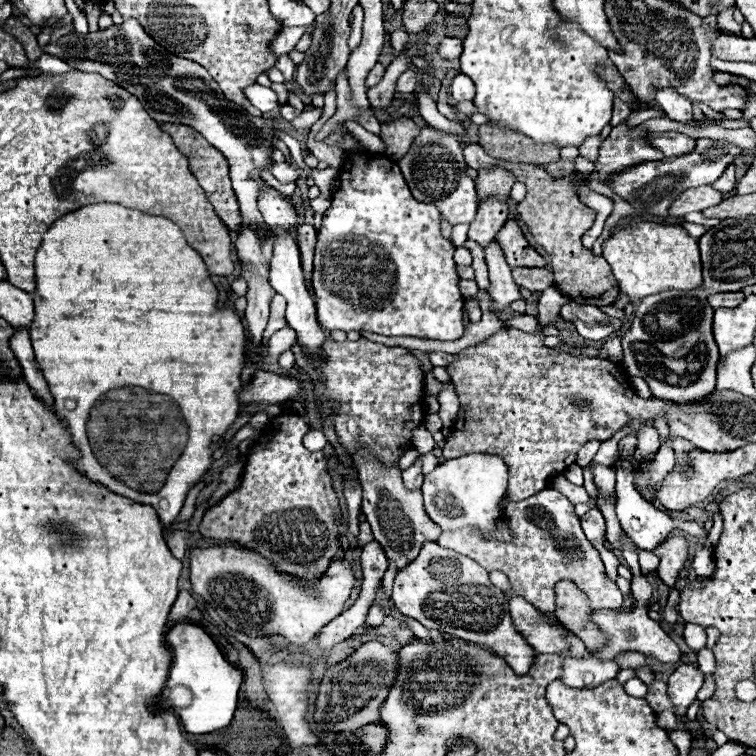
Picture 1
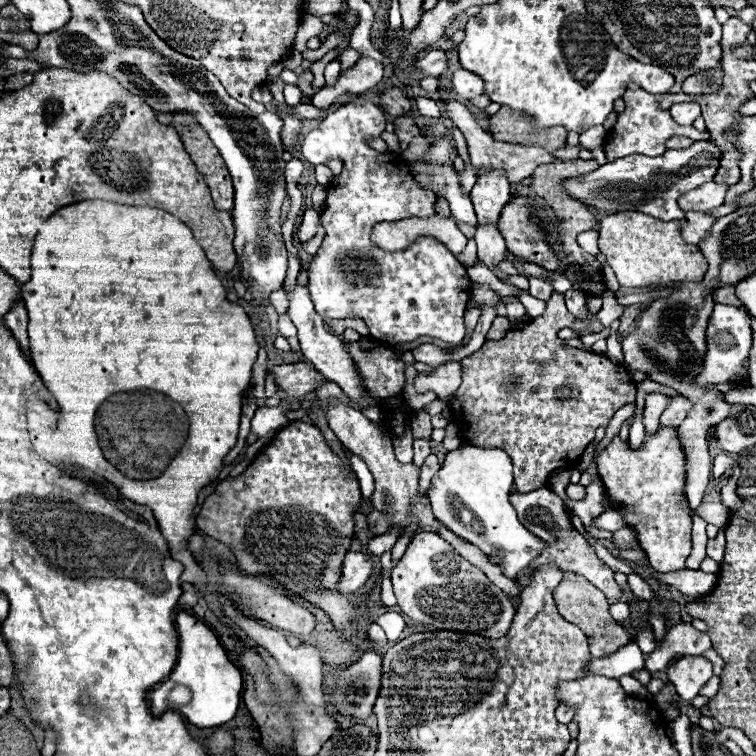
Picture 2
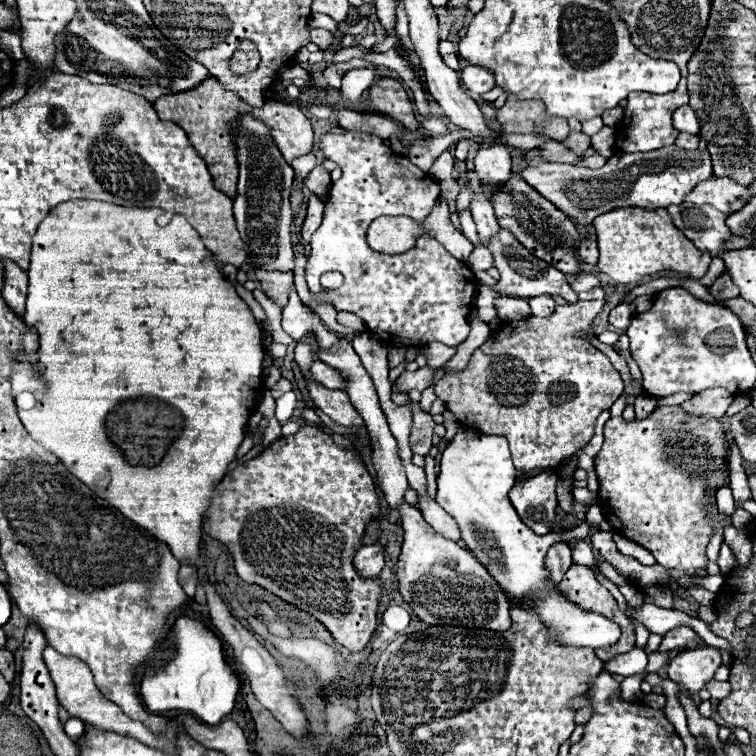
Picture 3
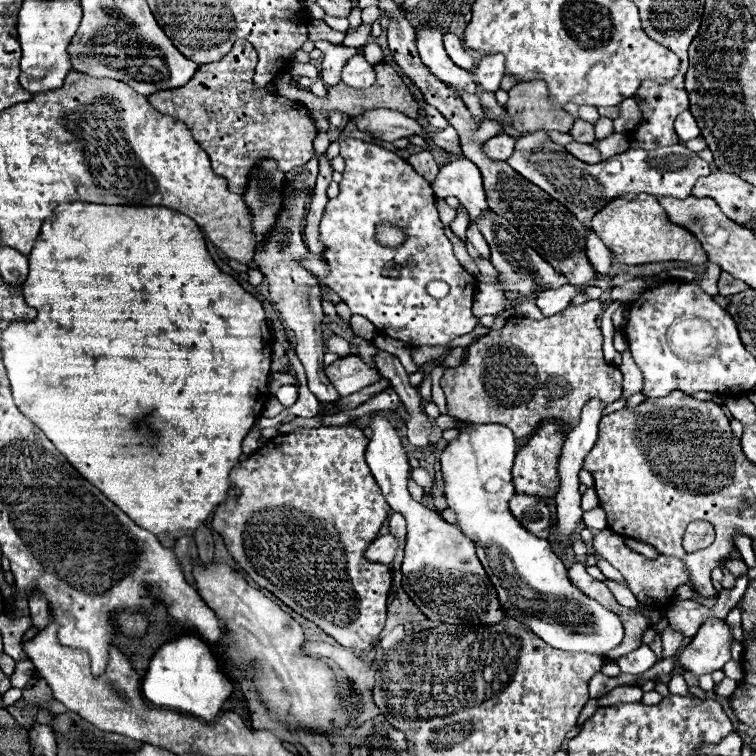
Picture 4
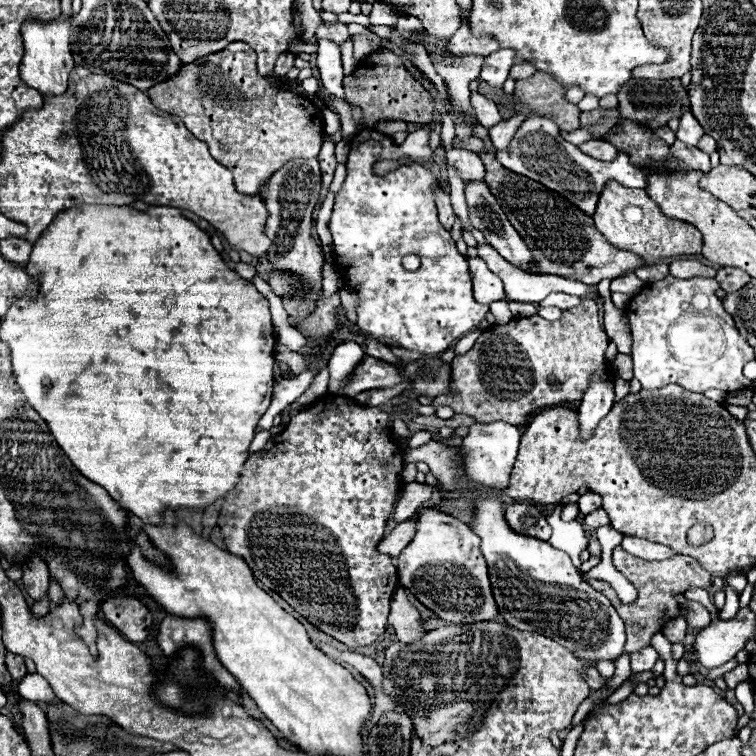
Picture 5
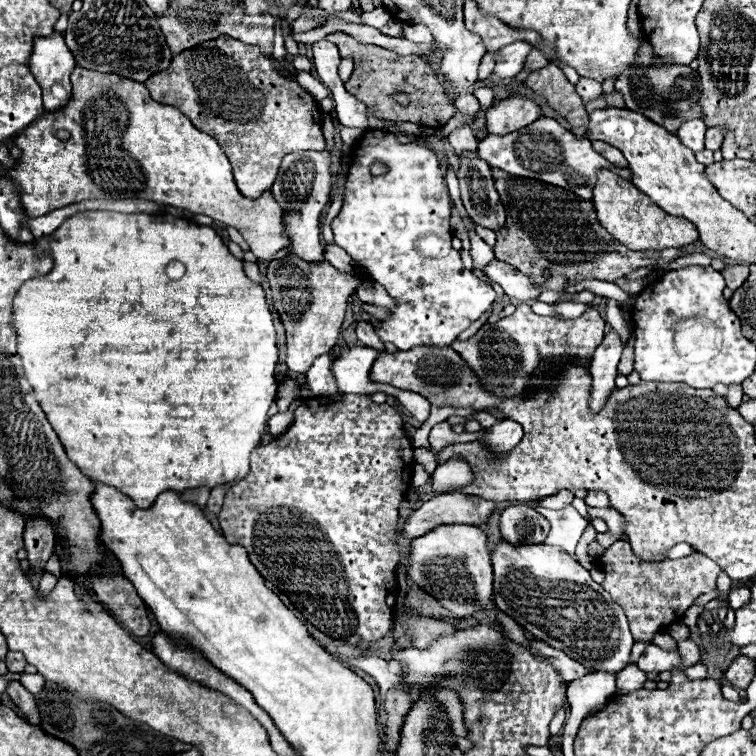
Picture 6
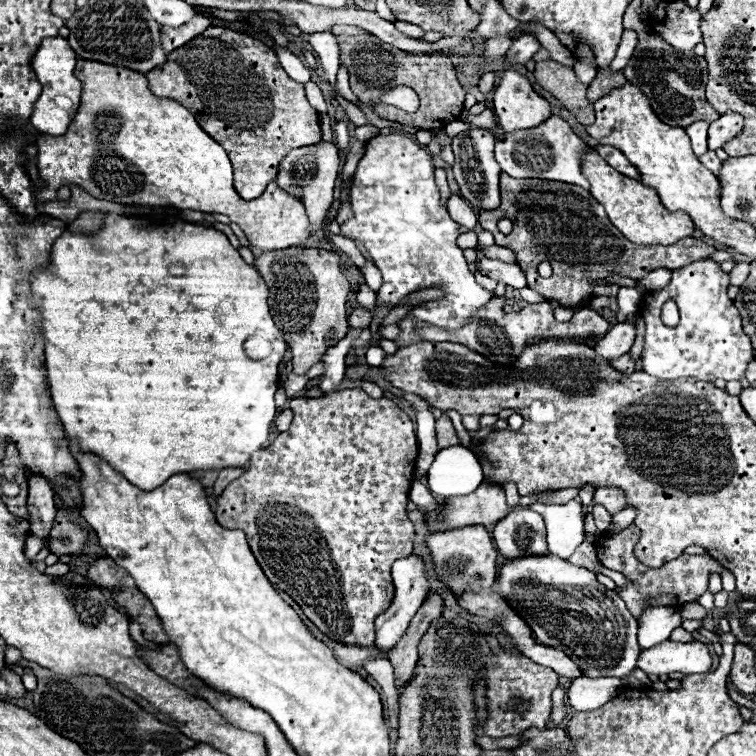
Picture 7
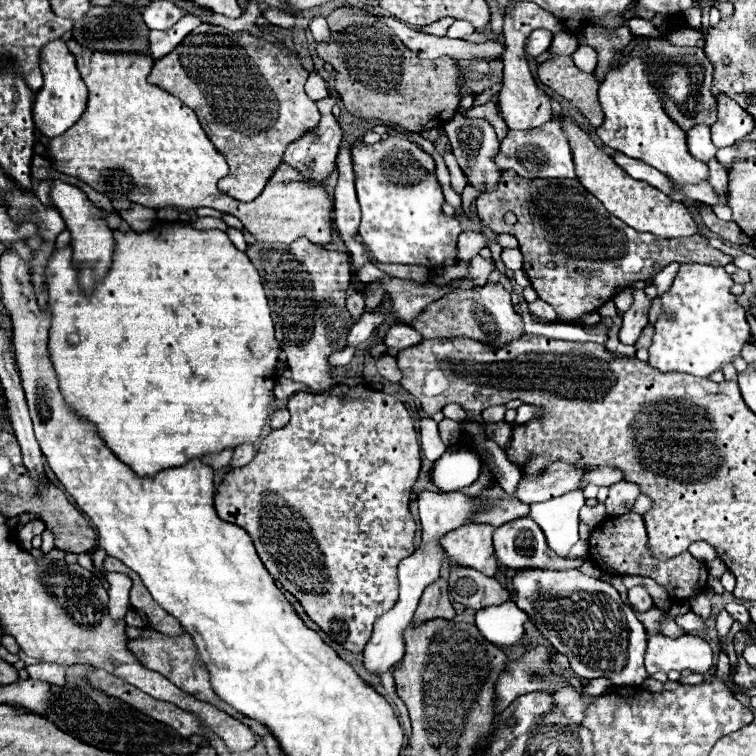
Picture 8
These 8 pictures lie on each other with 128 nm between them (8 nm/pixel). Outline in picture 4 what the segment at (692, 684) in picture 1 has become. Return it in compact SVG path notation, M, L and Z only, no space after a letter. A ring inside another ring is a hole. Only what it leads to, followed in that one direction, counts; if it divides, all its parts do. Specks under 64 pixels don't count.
M710 618L696 632L694 640L682 650L678 662L684 670L692 670L696 676L722 670L722 666L732 658L732 642L732 628L724 620Z

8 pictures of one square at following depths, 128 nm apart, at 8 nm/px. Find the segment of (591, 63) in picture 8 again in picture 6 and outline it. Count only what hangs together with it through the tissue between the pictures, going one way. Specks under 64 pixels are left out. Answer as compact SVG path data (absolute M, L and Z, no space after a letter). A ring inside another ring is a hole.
M580 78L578 84L576 84L576 90L578 90L578 94L582 96L582 100L588 102L588 100L600 96L602 84L598 84L596 80L590 80L590 78Z

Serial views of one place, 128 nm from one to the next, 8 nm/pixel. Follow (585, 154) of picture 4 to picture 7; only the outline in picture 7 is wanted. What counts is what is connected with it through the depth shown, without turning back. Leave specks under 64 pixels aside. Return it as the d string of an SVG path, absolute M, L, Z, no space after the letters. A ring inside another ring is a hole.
M598 144L596 146L596 150L598 150L598 154L612 166L612 168L616 168L618 172L622 172L624 176L628 176L628 178L634 178L634 180L640 180L642 176L640 176L640 172L626 160L626 156L622 156L622 152L618 152L616 148L610 148L610 146L602 146L602 144Z

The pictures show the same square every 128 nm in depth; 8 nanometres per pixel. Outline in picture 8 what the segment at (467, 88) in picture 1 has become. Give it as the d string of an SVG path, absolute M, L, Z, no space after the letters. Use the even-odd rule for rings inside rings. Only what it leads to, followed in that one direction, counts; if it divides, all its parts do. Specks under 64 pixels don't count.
M546 30L532 32L528 36L528 40L526 40L526 54L528 56L538 56L538 54L546 52L550 48L550 44L552 44L552 36L554 34L552 32L546 32Z

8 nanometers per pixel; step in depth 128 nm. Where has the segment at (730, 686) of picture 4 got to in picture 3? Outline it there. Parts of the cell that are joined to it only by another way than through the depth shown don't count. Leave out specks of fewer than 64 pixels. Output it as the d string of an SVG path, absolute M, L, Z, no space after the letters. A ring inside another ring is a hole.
M710 680L710 682L706 684L706 688L710 690L712 698L716 698L716 700L722 700L722 698L726 698L726 696L730 694L730 682L718 682L718 680Z

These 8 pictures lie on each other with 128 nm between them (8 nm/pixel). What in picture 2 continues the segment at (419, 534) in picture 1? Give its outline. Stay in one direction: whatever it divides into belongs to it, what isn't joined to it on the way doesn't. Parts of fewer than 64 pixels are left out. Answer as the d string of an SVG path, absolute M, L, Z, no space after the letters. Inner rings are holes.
M332 402L328 408L326 408L326 420L332 428L332 432L338 436L338 440L348 448L352 450L354 454L358 454L370 468L370 472L374 474L374 482L376 482L376 490L370 498L370 504L374 510L380 510L380 512L388 512L392 516L392 526L396 524L402 524L402 526L408 526L414 518L420 520L418 524L418 530L426 530L426 532L438 532L438 522L430 510L430 502L426 496L422 498L416 498L418 496L418 474L420 474L420 468L416 464L400 464L396 458L394 458L394 450L392 450L392 442L390 442L390 436L386 434L384 428L380 428L378 424L374 424L372 420L368 420L360 410L354 410L342 402ZM382 432L382 436L380 436ZM414 502L414 512L408 514L408 508L410 504Z

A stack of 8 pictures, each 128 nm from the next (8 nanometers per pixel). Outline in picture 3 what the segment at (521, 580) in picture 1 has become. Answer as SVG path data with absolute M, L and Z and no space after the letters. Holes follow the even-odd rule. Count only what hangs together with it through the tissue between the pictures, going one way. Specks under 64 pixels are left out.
M542 470L538 476L518 482L510 490L510 502L520 514L522 522L536 534L548 534L556 516L556 470ZM576 542L574 544L574 552L572 552L572 562L574 564L582 564L582 566L590 566L590 568L596 568L592 546L586 544L586 542Z

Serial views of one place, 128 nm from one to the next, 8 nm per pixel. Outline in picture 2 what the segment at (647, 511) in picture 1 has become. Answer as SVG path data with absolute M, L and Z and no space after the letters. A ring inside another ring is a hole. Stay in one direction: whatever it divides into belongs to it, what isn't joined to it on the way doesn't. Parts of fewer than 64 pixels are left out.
M640 410L640 412L634 416L634 424L630 426L630 442L634 444L634 448L642 442L642 436L644 436L644 424L642 424L642 418L644 418L644 410ZM602 512L596 520L594 520L594 526L600 528L600 530L610 530L610 532L616 532L620 528L624 528L624 520L622 520L622 514L620 512Z

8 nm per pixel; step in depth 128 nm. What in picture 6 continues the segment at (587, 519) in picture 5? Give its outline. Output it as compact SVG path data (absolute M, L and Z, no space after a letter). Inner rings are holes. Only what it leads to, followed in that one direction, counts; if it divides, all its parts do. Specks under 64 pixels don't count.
M588 508L588 514L592 518L602 518L608 524L608 532L598 534L596 540L608 548L610 544L614 544L618 538L624 538L624 516L620 516L620 512L616 512L614 508Z

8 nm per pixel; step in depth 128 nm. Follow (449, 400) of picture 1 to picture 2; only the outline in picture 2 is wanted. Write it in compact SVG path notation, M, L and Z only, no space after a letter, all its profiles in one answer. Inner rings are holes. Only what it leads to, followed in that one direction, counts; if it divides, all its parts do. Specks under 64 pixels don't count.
M446 362L434 368L430 374L420 372L414 378L414 388L420 393L432 391L446 404L446 400L450 400L452 394L458 390L460 378L462 378L462 364Z

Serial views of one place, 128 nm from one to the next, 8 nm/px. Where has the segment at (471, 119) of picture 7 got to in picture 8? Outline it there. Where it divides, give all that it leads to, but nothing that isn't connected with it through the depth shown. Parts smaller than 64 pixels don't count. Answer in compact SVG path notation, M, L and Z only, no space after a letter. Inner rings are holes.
M488 100L488 102L482 104L482 106L474 106L474 108L466 110L466 112L462 112L462 116L466 116L466 118L484 118L484 120L488 120L488 122L494 126L494 130L496 130L498 140L500 141L504 140L506 134L508 134L508 128L506 128L504 120L498 116L496 104L494 104L492 100Z

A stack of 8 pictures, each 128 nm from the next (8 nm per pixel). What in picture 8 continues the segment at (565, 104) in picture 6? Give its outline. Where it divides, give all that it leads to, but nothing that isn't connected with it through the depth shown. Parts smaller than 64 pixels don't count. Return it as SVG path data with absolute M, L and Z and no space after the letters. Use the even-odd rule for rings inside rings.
M554 56L542 62L538 68L538 78L542 84L570 100L592 126L600 126L604 122L604 112L598 102L600 82L594 78L594 74L578 70L572 56Z

